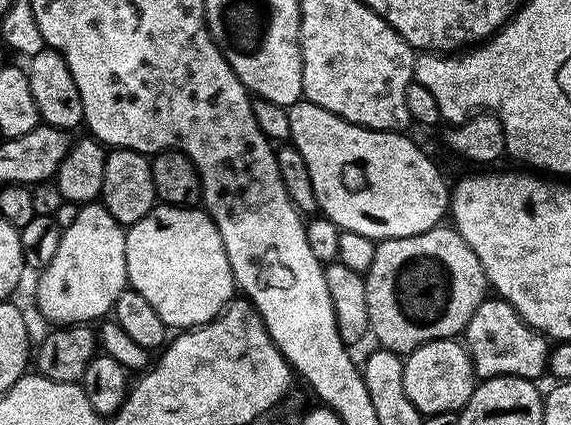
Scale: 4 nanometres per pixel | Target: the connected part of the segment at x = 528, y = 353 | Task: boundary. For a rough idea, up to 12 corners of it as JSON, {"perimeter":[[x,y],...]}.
{"perimeter":[[487,297],[464,342],[479,380],[547,374],[551,344]]}

